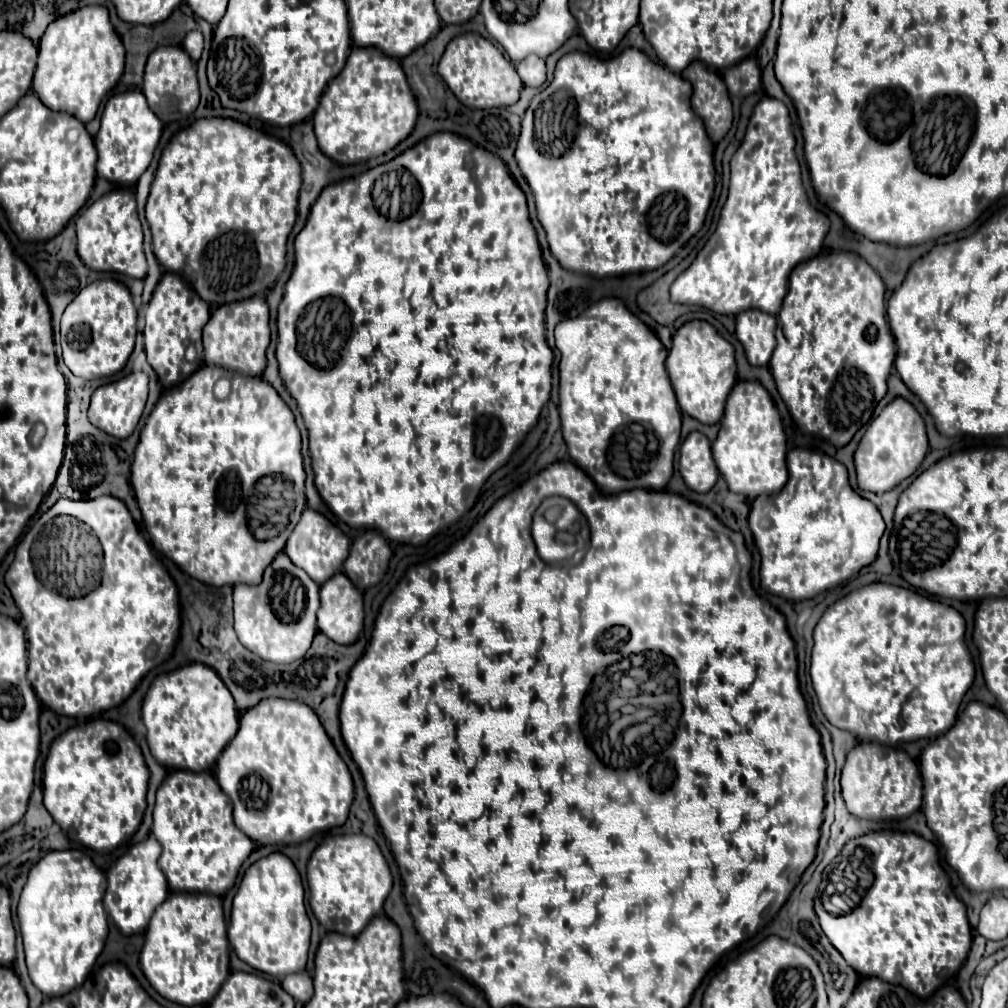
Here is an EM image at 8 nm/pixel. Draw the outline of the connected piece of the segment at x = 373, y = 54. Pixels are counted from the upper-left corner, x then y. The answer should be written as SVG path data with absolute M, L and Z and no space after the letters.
M356 48L344 70L324 90L312 122L318 146L328 158L340 164L358 164L392 150L412 132L416 118L418 104L400 62L378 48Z

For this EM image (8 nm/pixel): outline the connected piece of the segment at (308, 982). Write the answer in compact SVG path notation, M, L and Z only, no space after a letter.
M298 972L298 974L290 974L282 980L282 988L286 988L286 992L290 992L290 996L294 996L294 1000L298 1002L308 1002L312 998L312 978L306 972Z

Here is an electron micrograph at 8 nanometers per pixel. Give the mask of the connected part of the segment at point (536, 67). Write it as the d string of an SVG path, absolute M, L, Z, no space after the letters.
M528 56L516 64L516 70L524 86L542 86L546 82L546 60L540 56Z

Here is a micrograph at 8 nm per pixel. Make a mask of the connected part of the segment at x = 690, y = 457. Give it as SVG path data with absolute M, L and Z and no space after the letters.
M690 432L680 446L680 460L678 460L680 474L684 482L694 492L708 492L716 478L718 468L712 460L710 440L702 432Z

